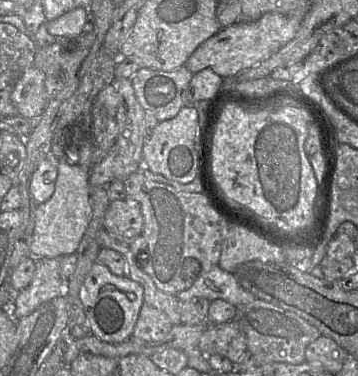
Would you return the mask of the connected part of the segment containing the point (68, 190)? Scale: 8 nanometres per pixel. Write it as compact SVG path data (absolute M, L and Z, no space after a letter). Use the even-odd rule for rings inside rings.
M65 160L54 161L58 169L55 191L48 201L35 209L35 228L30 246L34 258L62 258L76 253L92 215L89 198L91 167L70 165Z

